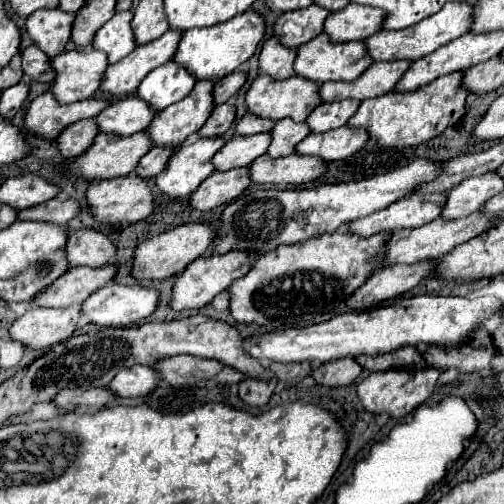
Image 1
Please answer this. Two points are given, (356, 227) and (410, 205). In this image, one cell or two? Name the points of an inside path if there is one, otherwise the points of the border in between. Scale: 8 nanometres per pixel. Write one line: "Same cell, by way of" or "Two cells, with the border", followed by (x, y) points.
Same cell, by way of (384, 224)

